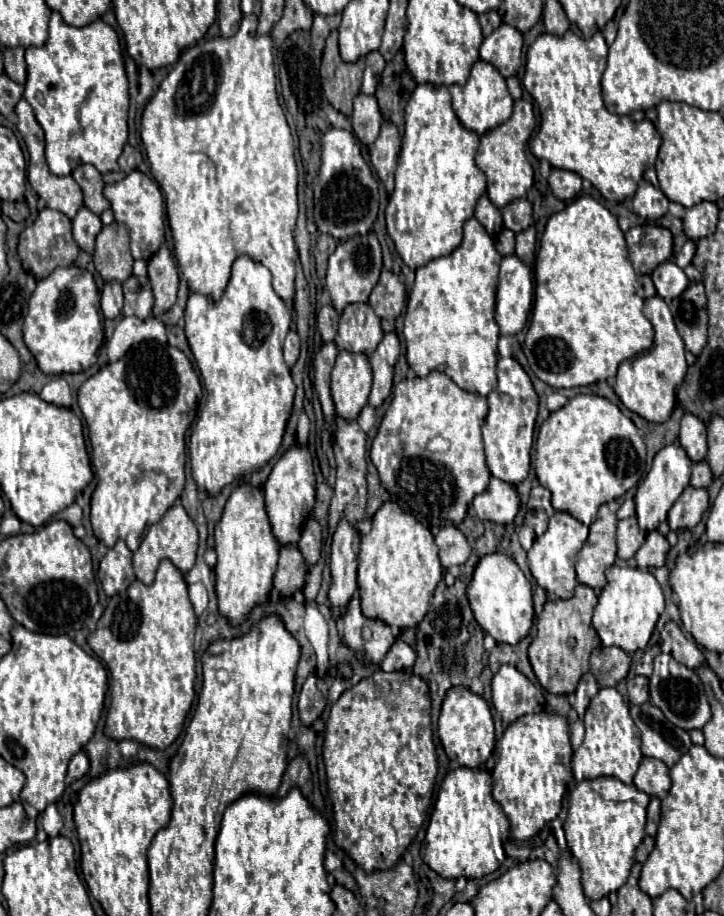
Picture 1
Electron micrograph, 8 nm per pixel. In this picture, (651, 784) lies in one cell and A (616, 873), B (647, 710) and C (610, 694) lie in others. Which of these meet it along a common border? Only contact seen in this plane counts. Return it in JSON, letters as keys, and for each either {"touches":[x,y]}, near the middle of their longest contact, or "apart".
{"A":{"touches":[641,790]},"B":{"touches":[657,759]},"C":{"touches":[637,769]}}

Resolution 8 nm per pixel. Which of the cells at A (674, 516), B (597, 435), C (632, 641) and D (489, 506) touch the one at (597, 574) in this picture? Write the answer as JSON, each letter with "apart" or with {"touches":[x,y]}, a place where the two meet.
{"A":"apart","B":{"touches":[597,512]},"C":{"touches":[605,576]},"D":"apart"}

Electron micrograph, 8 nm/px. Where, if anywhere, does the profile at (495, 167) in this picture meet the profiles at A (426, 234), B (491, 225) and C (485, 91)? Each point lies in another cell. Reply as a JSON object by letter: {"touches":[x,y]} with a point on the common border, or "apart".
{"A":{"touches":[479,167]},"B":{"touches":[492,201]},"C":{"touches":[502,121]}}

